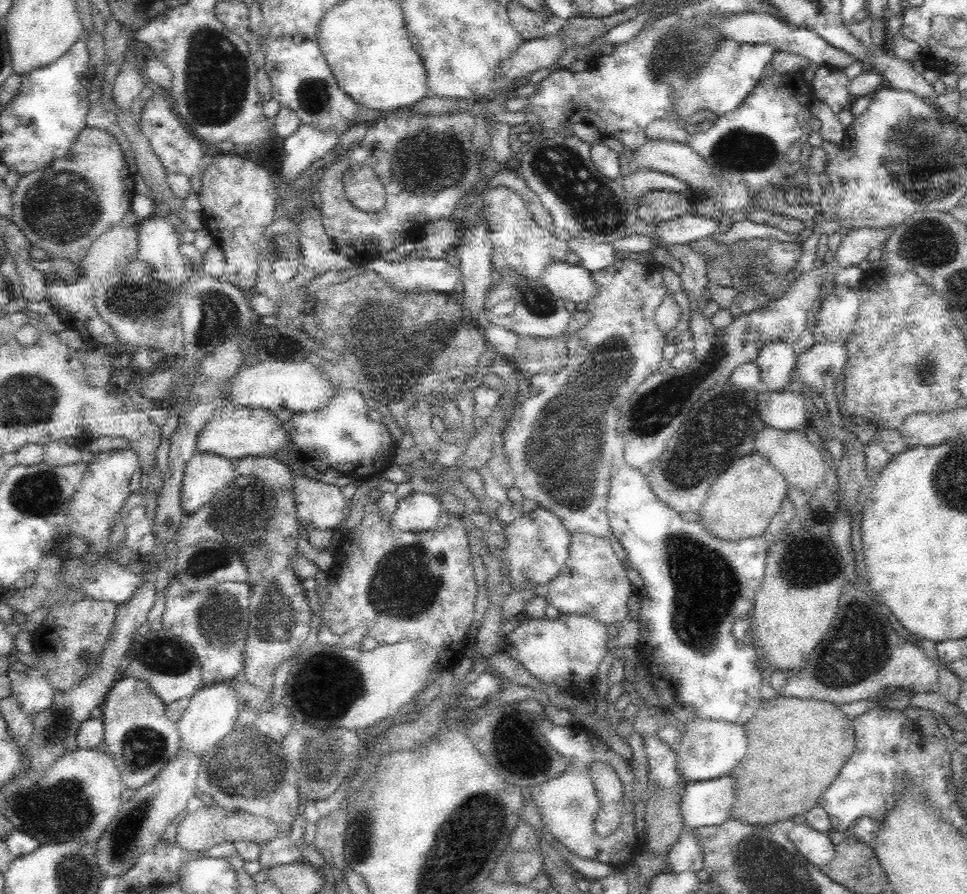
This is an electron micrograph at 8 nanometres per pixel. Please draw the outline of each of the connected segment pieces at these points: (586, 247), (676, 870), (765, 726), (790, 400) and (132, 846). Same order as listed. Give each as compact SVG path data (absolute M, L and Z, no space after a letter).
M571 238L567 245L569 250L580 256L580 264L590 272L596 272L614 264L616 251L612 243L600 243L594 240Z
M684 832L668 852L665 870L676 875L697 873L703 870L703 863L704 855L696 835L692 835L692 832Z
M784 695L763 699L752 720L743 727L748 736L748 750L744 760L733 768L729 777L735 790L730 817L745 824L787 825L794 816L806 815L810 808L815 808L822 792L834 782L856 748L852 719L848 719L837 704L825 700Z
M761 389L758 394L758 413L766 426L778 430L803 430L807 424L806 398L784 390Z
M182 750L170 764L166 764L166 768L152 782L148 782L142 788L138 788L138 790L129 792L126 795L112 823L98 840L98 843L96 843L96 863L98 863L104 878L126 874L143 855L151 852L156 847L156 844L163 840L168 826L186 809L187 800L192 795L197 794L195 780L199 773L199 758L200 756L194 756L191 752L183 752Z

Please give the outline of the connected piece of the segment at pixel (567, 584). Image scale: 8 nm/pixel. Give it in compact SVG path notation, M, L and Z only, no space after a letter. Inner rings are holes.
M575 532L571 534L569 544L568 564L560 569L554 580L542 590L547 604L552 604L562 614L579 614L580 616L590 616L602 622L606 627L612 624L620 628L620 624L628 615L628 598L633 594L628 578L627 560L622 561L616 557L612 550L611 540L607 536L596 536L588 533Z

